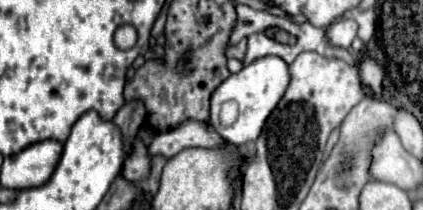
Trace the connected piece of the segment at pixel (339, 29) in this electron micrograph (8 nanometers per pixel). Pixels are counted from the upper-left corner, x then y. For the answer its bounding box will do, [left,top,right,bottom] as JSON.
[328,20,358,48]

